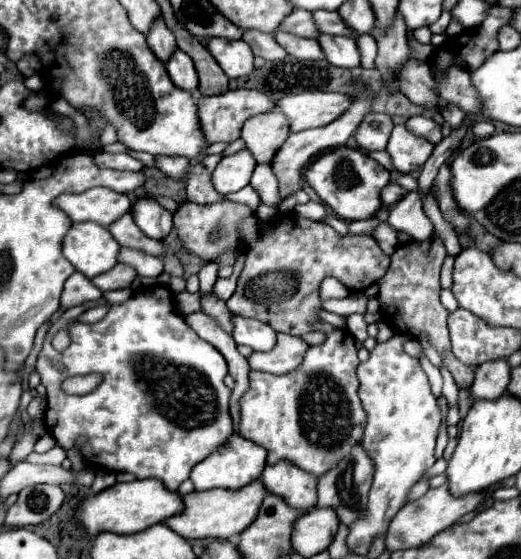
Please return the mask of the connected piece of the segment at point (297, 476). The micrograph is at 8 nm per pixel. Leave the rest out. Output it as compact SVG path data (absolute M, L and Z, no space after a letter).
M291 463L267 465L261 481L271 495L281 497L293 509L309 511L317 505L317 477L295 469Z

